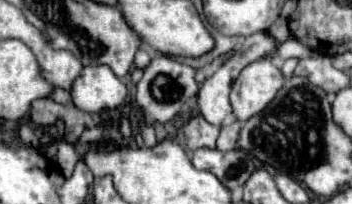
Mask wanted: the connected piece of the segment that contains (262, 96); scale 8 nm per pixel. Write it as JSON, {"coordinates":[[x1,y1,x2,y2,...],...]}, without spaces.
{"coordinates":[[269,58,251,62,233,82,231,106,237,120,259,114,283,86,283,74]]}

